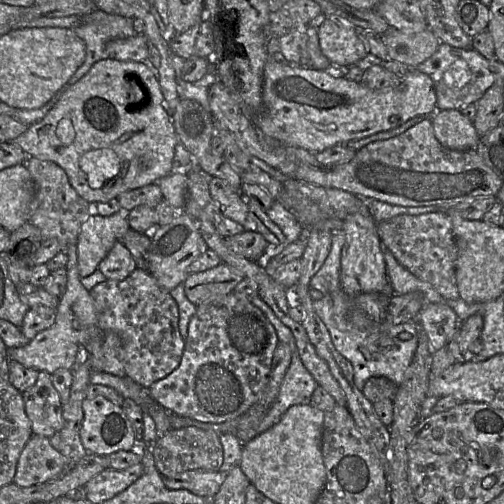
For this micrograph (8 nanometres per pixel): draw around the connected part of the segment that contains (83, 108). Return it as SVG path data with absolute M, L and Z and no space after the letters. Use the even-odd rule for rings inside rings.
M111 58L95 62L89 71L75 84L71 85L60 97L55 106L38 122L28 126L25 132L11 140L9 143L18 145L28 157L35 157L56 163L66 173L71 186L77 194L88 203L107 202L117 198L121 193L156 183L160 178L170 174L175 169L175 147L178 143L171 114L165 105L165 99L156 73L147 62L119 61ZM64 118L71 121L75 132L75 139L70 145L64 145L55 136L55 127Z

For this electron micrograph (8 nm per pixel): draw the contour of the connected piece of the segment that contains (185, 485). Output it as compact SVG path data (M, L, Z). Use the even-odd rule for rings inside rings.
M192 470L175 477L162 476L163 483L171 490L185 489L203 498L212 499L220 490L227 473Z

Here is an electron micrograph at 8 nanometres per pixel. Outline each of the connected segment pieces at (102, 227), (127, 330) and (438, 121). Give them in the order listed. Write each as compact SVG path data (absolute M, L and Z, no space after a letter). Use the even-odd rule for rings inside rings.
M123 210L110 216L90 214L82 223L77 241L77 265L80 277L91 275L117 241L130 229Z
M136 268L124 280L106 279L95 285L90 295L99 326L104 331L118 334L122 340L126 376L148 388L179 366L185 339L179 331L178 306L169 291L161 288L148 271Z
M458 109L441 110L433 119L436 138L450 149L477 149L480 137L474 123Z

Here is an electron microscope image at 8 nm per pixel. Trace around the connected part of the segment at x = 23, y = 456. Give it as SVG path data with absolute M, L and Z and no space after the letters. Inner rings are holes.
M32 434L20 453L12 483L20 487L42 484L57 477L66 464L48 438Z

